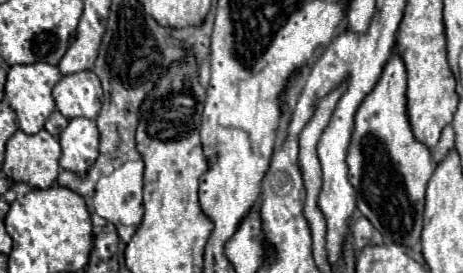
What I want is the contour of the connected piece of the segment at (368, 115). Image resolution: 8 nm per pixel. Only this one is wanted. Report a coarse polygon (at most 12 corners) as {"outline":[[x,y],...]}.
{"outline":[[393,48],[355,112],[359,212],[385,242],[421,238],[431,152],[411,130]]}

